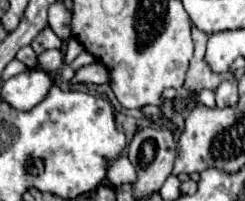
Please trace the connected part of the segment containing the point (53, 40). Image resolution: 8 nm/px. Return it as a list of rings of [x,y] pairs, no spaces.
[[[42,29],[42,31],[36,35],[36,39],[32,41],[32,49],[34,49],[36,53],[42,53],[42,51],[46,51],[46,49],[60,49],[60,45],[62,45],[62,41],[52,33],[52,29]]]

